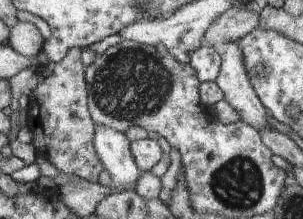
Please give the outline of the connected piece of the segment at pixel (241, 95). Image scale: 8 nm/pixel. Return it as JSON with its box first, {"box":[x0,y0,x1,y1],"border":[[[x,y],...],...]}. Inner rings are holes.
{"box":[216,42,272,131],"border":[[[236,42],[226,45],[226,53],[221,56],[221,68],[216,85],[223,93],[223,99],[240,115],[240,121],[247,123],[256,131],[272,130],[266,116],[266,108],[250,83],[244,62],[242,50]]]}

